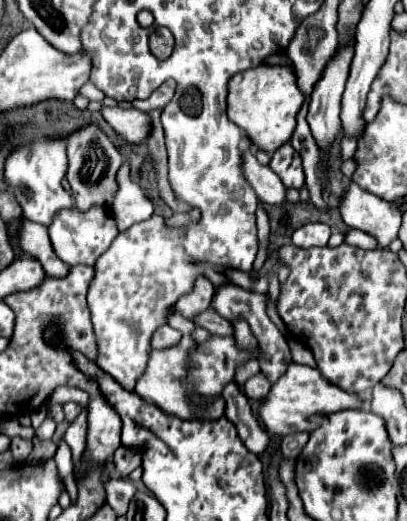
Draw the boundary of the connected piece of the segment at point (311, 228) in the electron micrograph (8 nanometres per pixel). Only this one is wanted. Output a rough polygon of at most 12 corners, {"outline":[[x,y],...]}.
{"outline":[[307,223],[293,233],[297,247],[325,247],[331,227]]}

